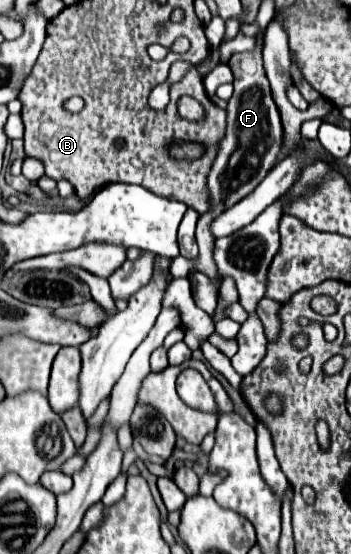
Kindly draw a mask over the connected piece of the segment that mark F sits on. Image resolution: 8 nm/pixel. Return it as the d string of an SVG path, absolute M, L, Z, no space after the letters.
M260 51L236 53L228 61L228 65L234 73L234 95L230 97L226 109L228 111L226 139L222 139L222 147L208 175L208 187L212 193L212 211L200 215L198 219L198 227L196 227L196 241L200 247L198 259L190 261L182 256L174 258L170 266L170 273L174 278L186 277L194 267L206 275L212 275L212 279L220 279L212 259L214 237L210 235L210 231L206 231L206 223L210 223L210 219L218 217L222 211L230 209L248 193L252 193L256 185L268 175L268 171L278 163L280 149L284 147L284 129L280 125L280 111L272 99L270 83L262 67Z

